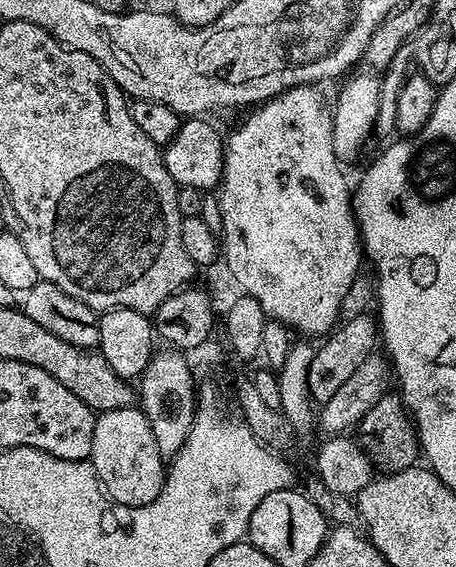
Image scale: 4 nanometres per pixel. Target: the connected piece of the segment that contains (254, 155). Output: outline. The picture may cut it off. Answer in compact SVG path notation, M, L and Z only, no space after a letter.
M302 84L296 88L290 88L287 92L282 92L279 96L274 96L272 100L266 101L258 106L252 107L246 113L247 117L235 128L232 136L228 135L225 140L223 150L223 178L221 181L221 191L218 193L219 208L223 212L223 235L221 237L221 256L227 260L227 268L231 271L231 276L240 284L242 291L246 295L257 298L261 302L261 308L268 318L280 320L287 325L292 333L304 332L304 337L323 338L328 335L340 323L339 311L341 304L345 302L345 294L353 286L353 282L361 275L359 263L364 263L365 253L359 234L359 222L355 218L353 207L353 192L347 188L347 180L343 177L341 158L333 150L333 108L325 97L319 93L318 87Z

